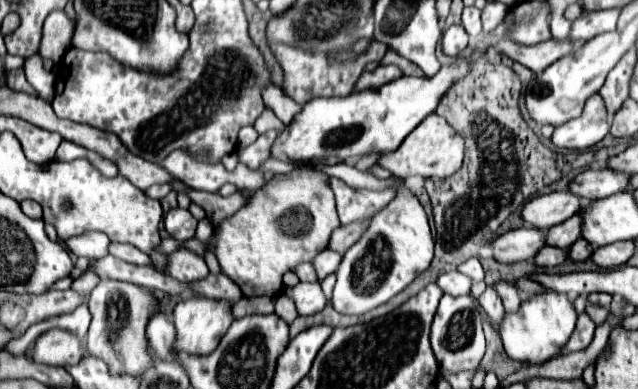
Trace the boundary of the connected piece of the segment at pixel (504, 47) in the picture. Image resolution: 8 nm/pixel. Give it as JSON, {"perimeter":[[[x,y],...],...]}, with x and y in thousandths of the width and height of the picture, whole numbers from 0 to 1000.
{"perimeter":[[[787,98],[787,108],[781,108],[777,123],[799,154],[831,175],[837,190],[850,190],[850,180],[856,180],[875,149],[900,134],[897,113],[871,108],[871,103],[856,103],[837,118],[818,118],[812,108],[803,108],[799,98]]]}

